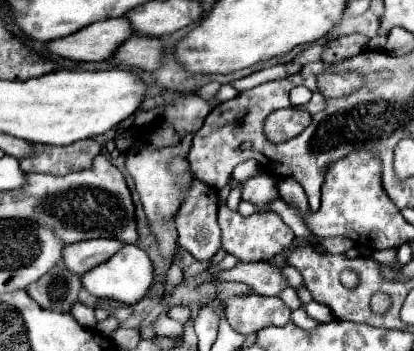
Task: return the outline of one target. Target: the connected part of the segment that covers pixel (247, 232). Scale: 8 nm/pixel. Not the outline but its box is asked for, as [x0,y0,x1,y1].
[218,205,292,262]

